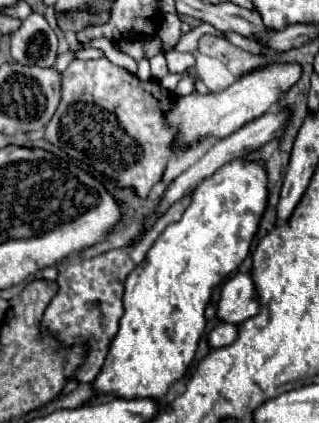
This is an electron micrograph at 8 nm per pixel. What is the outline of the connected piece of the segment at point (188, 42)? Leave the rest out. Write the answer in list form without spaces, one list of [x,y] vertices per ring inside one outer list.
[[[201,22],[199,26],[195,26],[195,28],[191,28],[189,32],[181,34],[179,42],[177,42],[173,48],[177,48],[179,52],[195,52],[195,50],[197,50],[197,44],[199,44],[199,38],[201,38],[203,34],[211,34],[211,36],[225,38],[223,32],[219,32],[217,28],[213,28],[213,26],[207,24],[207,22]]]

